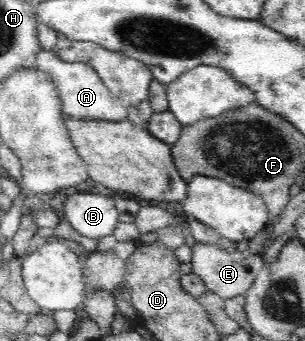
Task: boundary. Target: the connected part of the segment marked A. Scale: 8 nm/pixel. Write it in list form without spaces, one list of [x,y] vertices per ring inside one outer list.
[[[40,49],[36,55],[35,66],[55,77],[60,99],[63,101],[63,113],[72,119],[120,121],[127,118],[127,108],[112,95],[112,92],[88,64],[66,64],[58,58],[53,49]]]

